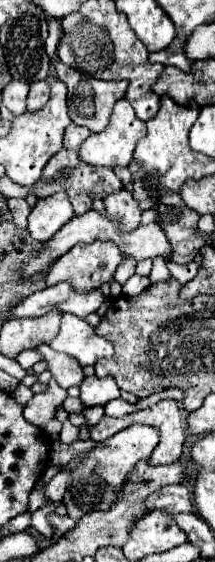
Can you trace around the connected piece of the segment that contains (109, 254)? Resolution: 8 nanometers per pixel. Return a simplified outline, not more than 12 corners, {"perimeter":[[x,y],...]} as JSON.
{"perimeter":[[109,241],[75,245],[53,263],[47,285],[77,291],[109,283],[123,261]]}

